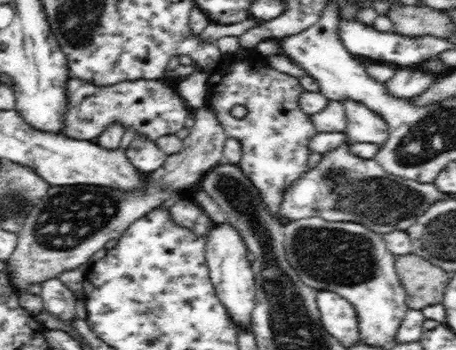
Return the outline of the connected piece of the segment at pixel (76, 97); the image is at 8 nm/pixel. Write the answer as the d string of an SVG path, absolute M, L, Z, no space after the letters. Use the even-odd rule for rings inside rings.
M76 77L66 84L65 135L82 141L100 137L110 126L120 123L134 128L136 136L156 141L166 135L177 135L193 112L176 89L163 80L136 80L113 85L95 85Z

